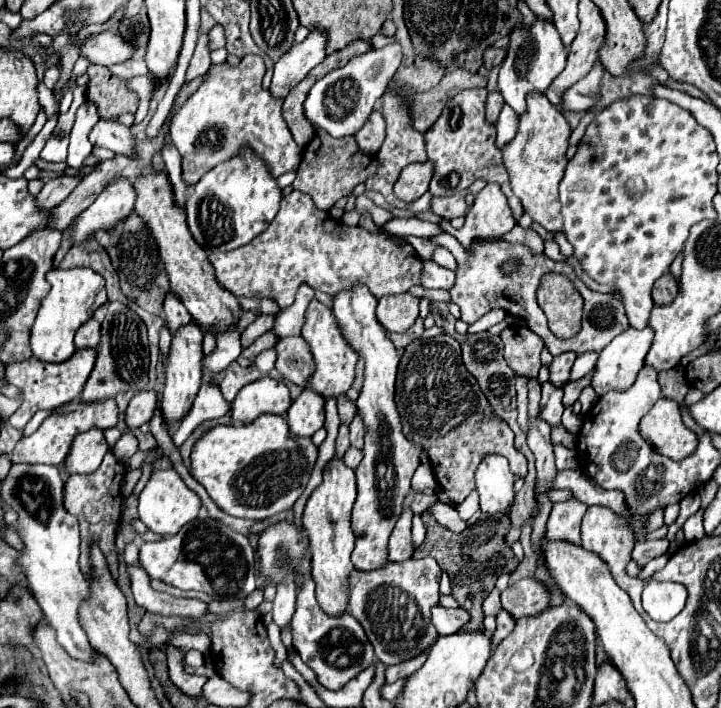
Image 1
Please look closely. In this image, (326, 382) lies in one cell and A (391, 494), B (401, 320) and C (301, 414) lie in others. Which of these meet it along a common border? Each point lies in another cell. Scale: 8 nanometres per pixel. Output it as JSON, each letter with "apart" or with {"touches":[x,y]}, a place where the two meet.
{"A":{"touches":[344,335]},"B":"apart","C":{"touches":[316,392]}}

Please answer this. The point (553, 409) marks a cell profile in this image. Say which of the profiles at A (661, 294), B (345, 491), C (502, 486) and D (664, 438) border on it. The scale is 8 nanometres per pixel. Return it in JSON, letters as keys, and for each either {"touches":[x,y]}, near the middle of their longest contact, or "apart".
{"A":"apart","B":"apart","C":"apart","D":"apart"}

